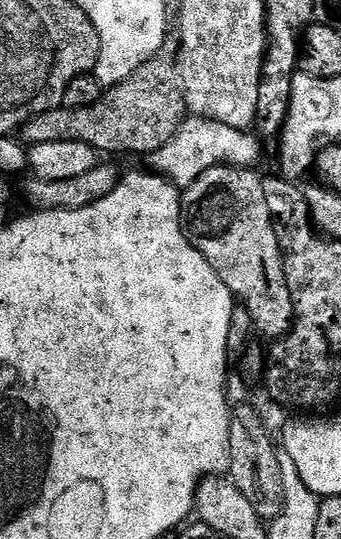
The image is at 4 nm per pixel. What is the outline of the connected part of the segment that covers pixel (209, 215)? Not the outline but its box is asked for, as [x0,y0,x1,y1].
[180,165,294,341]

